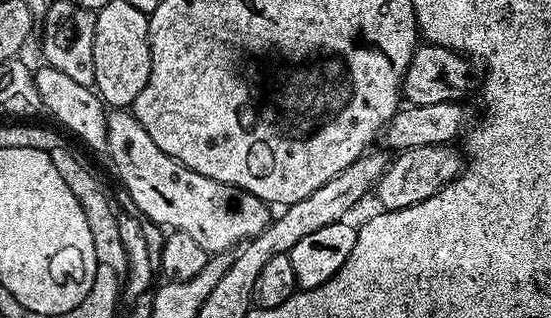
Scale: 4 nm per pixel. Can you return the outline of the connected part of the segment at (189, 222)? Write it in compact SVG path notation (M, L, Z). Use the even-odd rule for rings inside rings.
M114 108L107 113L106 150L108 155L110 154L111 160L114 161L114 166L118 169L118 174L122 177L122 182L126 185L131 200L152 221L159 222L160 225L166 226L165 228L170 230L188 232L188 236L192 236L192 240L196 240L196 244L200 244L200 248L204 248L207 255L222 256L233 251L239 244L264 232L266 226L270 225L272 221L271 207L254 194L249 194L246 190L229 186L223 182L217 182L208 176L200 176L200 172L190 170L172 156L165 154L160 148L156 148L156 140L152 140L152 136L148 136L148 132L144 132L144 128L129 109Z

